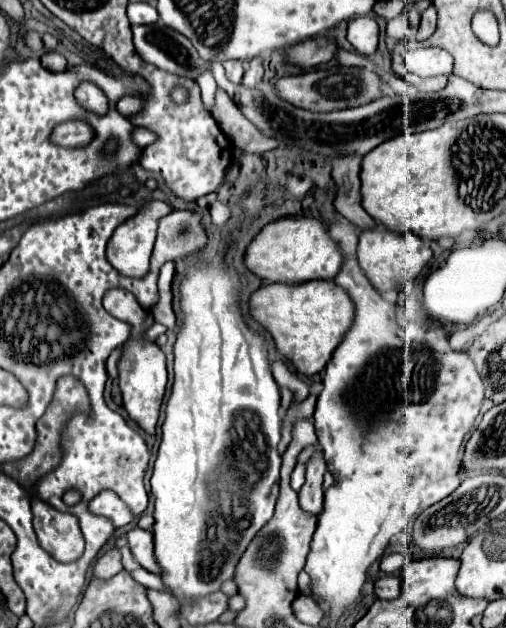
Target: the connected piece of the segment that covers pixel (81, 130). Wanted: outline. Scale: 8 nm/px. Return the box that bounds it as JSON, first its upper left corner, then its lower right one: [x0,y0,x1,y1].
[52,121,94,147]

